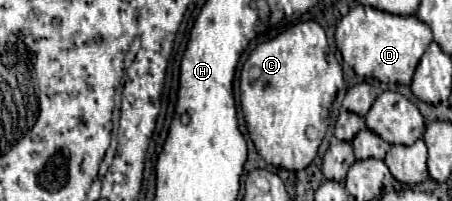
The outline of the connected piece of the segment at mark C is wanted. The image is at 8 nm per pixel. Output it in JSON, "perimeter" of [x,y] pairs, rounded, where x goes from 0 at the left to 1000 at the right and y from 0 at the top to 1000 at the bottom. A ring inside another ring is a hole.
{"perimeter":[[[666,104],[617,164],[608,194],[573,214],[533,353],[533,542],[546,652],[586,811],[639,851],[675,841],[701,771],[701,741],[728,632],[728,542],[741,502],[746,443],[759,423],[759,353],[728,254],[719,154],[697,104]]]}

